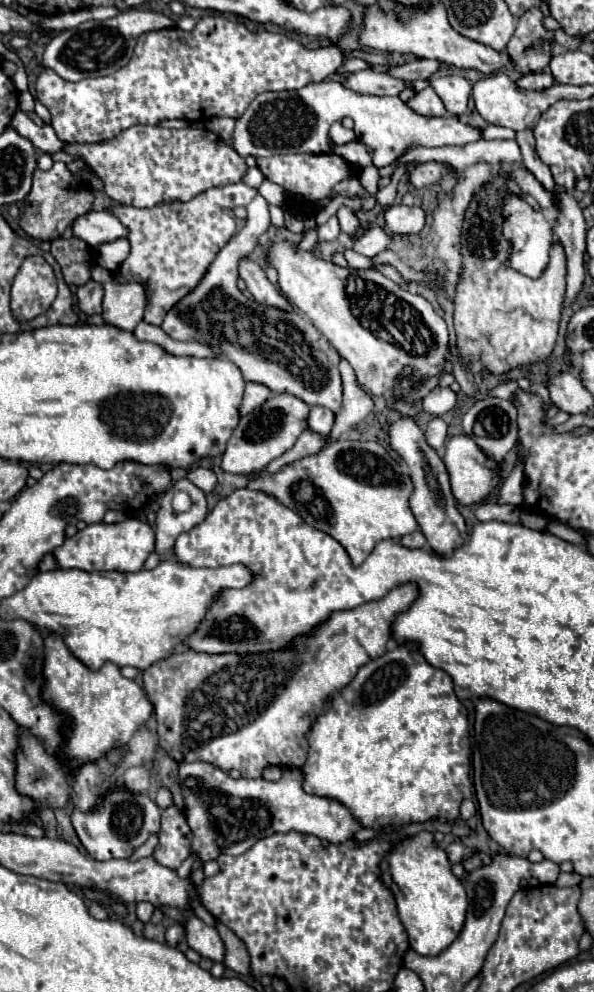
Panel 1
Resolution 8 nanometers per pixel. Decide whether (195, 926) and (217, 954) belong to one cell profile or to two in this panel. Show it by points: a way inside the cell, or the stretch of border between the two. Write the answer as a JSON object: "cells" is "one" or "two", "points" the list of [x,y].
{"cells":"one","points":[[199,934]]}

